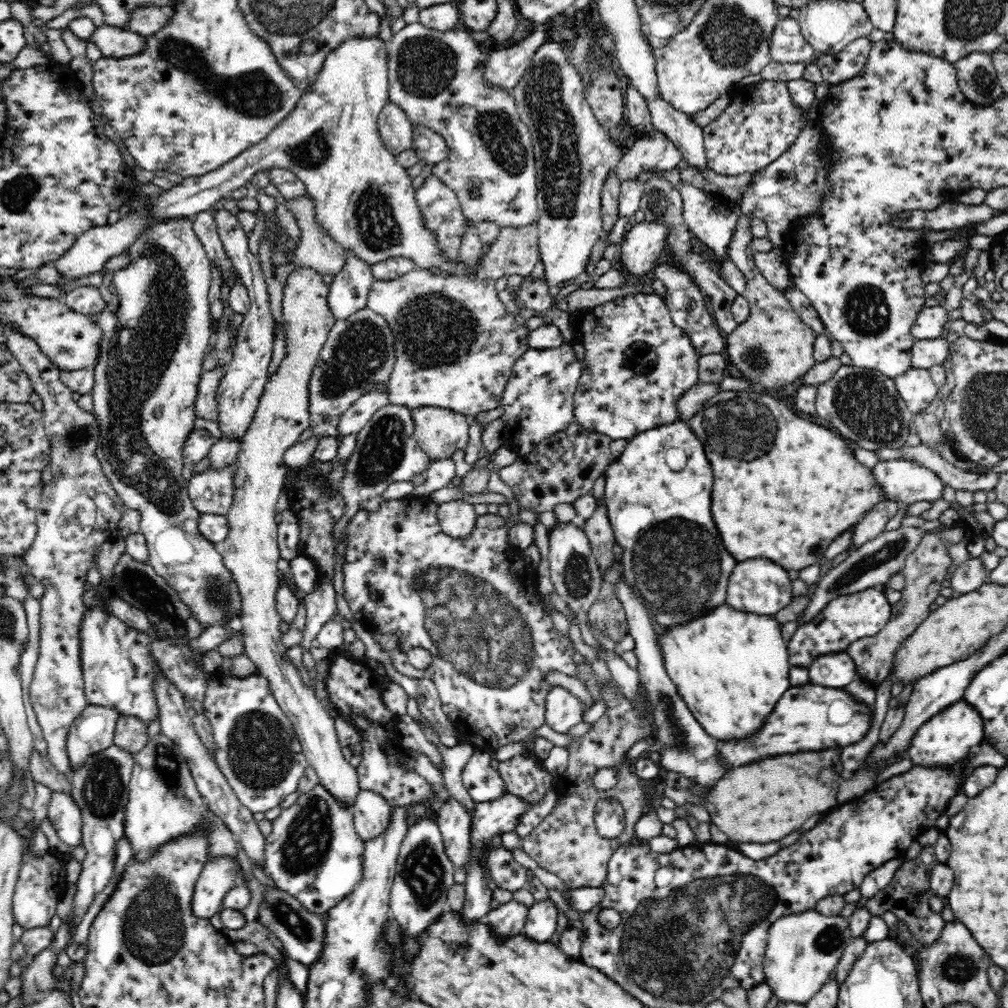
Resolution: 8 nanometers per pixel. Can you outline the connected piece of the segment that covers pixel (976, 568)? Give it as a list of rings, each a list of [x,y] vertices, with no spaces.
[[[979,557],[963,558],[963,563],[951,571],[950,586],[953,596],[966,594],[980,588],[981,584],[988,582],[989,573],[984,569]]]

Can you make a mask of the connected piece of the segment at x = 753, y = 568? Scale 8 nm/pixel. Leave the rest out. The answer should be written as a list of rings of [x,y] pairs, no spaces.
[[[746,560],[738,562],[730,576],[730,584],[727,586],[728,594],[725,602],[734,610],[752,612],[759,615],[774,616],[790,604],[792,597],[792,580],[788,578],[786,570],[770,560]]]

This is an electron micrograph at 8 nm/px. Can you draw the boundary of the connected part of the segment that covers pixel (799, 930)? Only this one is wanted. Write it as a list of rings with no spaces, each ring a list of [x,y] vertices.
[[[806,910],[782,916],[768,930],[766,952],[762,958],[764,982],[780,1001],[804,1005],[833,978],[840,956],[852,939],[849,922],[841,915],[824,916],[815,910]]]

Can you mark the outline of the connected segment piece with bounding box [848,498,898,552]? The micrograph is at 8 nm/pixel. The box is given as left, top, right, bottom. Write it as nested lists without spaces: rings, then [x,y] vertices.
[[[884,499],[882,502],[876,503],[855,525],[852,535],[852,544],[850,550],[855,550],[869,541],[875,540],[884,527],[888,524],[888,520],[895,516],[897,511],[897,503]]]

